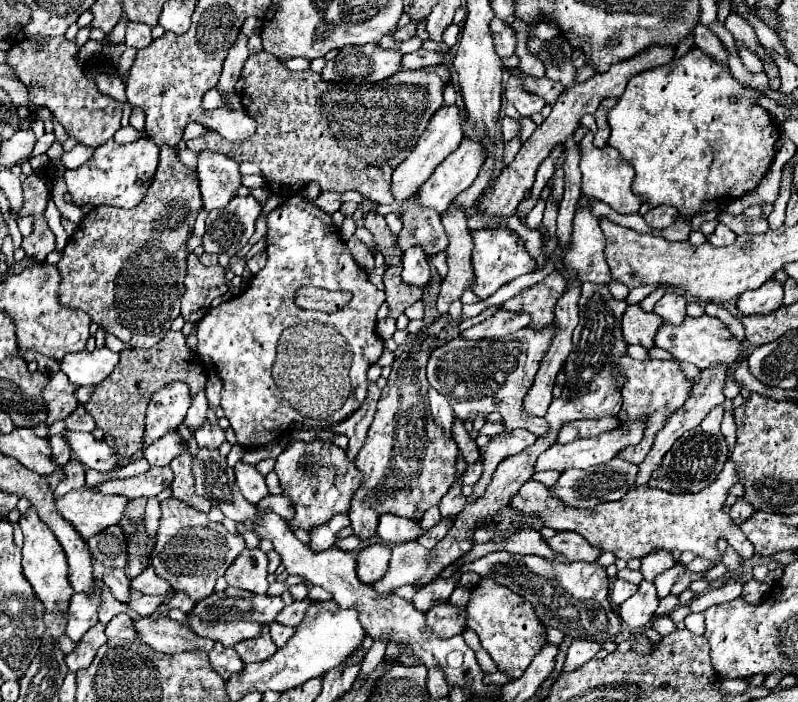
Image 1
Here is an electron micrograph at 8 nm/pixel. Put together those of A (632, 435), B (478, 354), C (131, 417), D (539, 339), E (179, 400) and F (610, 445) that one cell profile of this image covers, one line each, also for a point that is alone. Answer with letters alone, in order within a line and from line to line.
A F
B D
C
E

